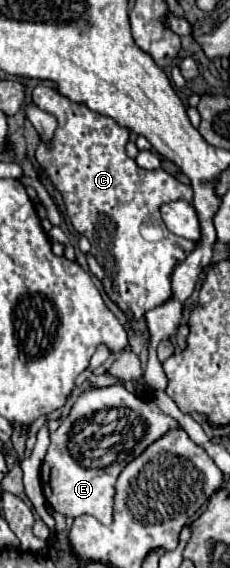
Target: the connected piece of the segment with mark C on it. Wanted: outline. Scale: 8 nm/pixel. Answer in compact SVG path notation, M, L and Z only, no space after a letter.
M44 85L34 87L32 99L42 111L54 115L58 121L58 127L54 131L50 145L46 145L46 143L38 145L36 161L46 171L46 175L50 177L54 187L60 191L74 229L80 235L84 235L92 245L90 253L86 255L88 267L104 283L108 297L128 317L140 319L146 311L168 301L168 297L172 295L170 279L172 279L174 267L178 263L182 263L184 257L188 257L188 253L196 247L196 243L170 233L166 229L164 221L160 219L162 203L178 201L178 199L190 201L192 189L190 189L190 185L184 185L178 179L174 179L172 175L168 175L164 169L146 171L146 169L138 167L136 161L126 155L126 143L128 143L130 131L124 127L118 127L112 117L90 111L82 103L78 105L74 101L68 101L66 97L60 97L60 93L56 93L54 89L44 87Z

